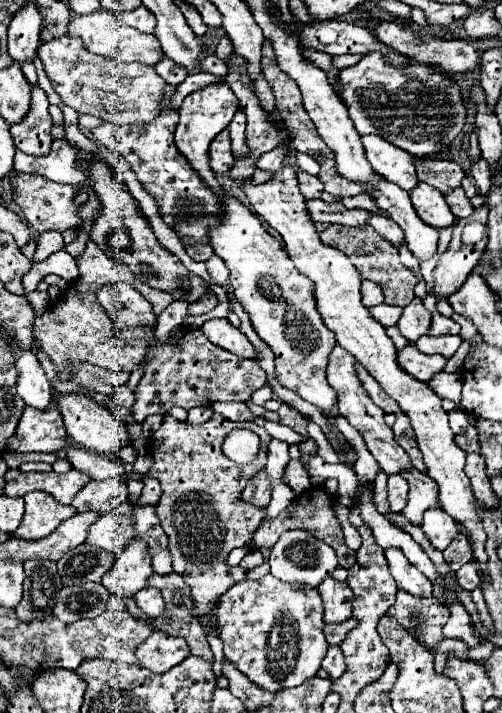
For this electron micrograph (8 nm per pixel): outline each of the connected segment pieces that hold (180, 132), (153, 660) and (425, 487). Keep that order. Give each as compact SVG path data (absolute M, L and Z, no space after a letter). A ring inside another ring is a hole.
M212 83L212 85L206 85L204 89L198 89L194 93L190 93L182 107L180 107L180 121L178 121L178 127L176 127L176 145L180 149L180 153L190 161L190 165L206 179L206 183L212 187L212 189L220 189L218 181L214 179L214 173L208 165L208 147L212 143L212 139L228 127L228 123L232 121L234 113L238 111L238 97L234 95L234 91L226 85L226 83Z
M154 631L138 649L136 663L152 673L166 673L190 655L188 645L182 637L172 637L162 631Z
M402 469L400 475L408 481L410 493L408 493L408 503L404 507L404 515L408 517L410 523L420 525L422 523L422 513L430 507L430 477L422 475L418 469Z

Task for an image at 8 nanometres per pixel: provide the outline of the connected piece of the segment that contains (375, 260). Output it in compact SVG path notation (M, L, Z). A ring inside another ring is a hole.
M328 225L324 231L320 231L320 239L322 243L340 249L350 261L352 265L360 271L362 279L370 279L374 283L378 283L384 291L384 301L388 305L396 305L396 307L406 307L412 299L414 299L414 287L416 283L422 279L422 275L416 275L412 271L408 271L400 261L398 261L398 249L378 237L368 225L360 225L360 227L346 227L346 225Z

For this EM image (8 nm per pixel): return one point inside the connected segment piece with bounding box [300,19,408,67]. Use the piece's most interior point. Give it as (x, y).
(334, 37)

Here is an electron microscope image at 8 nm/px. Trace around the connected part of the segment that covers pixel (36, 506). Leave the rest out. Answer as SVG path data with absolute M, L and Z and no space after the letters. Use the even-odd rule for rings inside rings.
M26 493L26 513L20 527L12 533L22 541L40 541L48 537L62 521L76 515L72 505L60 505L48 493Z

